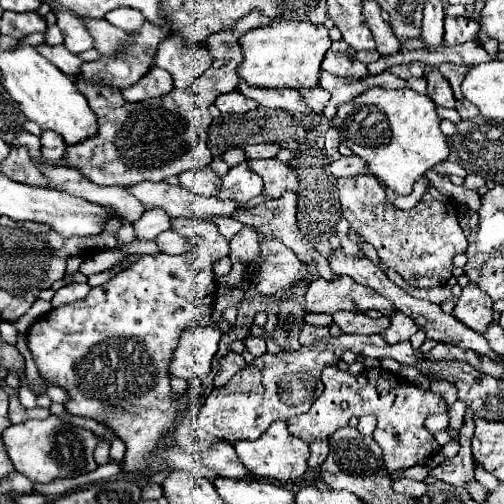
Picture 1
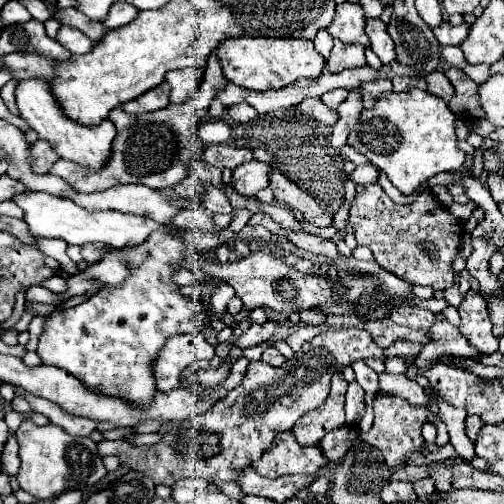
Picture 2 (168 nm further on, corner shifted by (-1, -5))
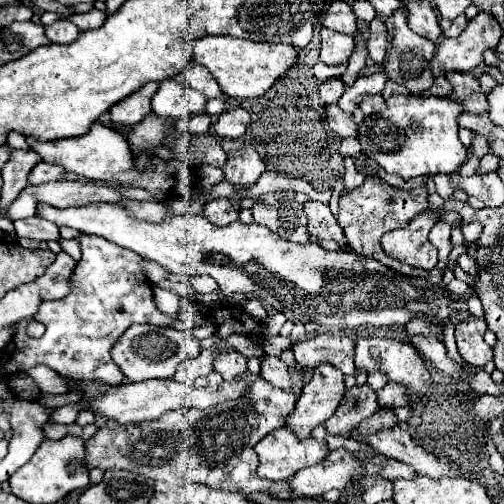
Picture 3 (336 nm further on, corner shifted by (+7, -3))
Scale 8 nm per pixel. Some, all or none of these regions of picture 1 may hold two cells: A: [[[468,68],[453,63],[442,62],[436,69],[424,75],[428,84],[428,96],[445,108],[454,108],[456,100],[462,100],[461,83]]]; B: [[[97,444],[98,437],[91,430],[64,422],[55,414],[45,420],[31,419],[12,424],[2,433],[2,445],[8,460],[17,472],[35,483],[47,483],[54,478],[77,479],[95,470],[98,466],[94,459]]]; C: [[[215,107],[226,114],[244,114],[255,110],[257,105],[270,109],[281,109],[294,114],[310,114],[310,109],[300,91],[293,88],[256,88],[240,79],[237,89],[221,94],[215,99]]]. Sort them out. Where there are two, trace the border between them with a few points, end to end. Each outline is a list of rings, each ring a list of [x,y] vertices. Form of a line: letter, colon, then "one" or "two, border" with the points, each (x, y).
A: two, border (437, 68), (437, 71), (448, 82), (456, 99)
B: one
C: two, border (236, 89), (247, 96), (258, 104)

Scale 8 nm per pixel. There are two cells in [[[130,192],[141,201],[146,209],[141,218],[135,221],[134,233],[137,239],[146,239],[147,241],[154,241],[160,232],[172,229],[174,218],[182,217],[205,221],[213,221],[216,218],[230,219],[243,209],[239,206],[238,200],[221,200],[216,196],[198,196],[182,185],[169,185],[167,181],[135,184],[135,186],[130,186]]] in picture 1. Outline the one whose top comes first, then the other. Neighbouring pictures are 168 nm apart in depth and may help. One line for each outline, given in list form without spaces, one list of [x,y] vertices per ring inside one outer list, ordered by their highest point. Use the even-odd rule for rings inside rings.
[[[167,181],[135,184],[135,186],[130,186],[130,192],[141,201],[145,209],[163,208],[173,219],[179,217],[205,221],[213,221],[216,218],[230,219],[243,209],[239,206],[238,200],[221,200],[216,196],[198,196],[182,185],[169,185]]]
[[[163,208],[146,209],[141,218],[135,221],[134,233],[137,239],[154,241],[160,232],[172,229],[172,223],[174,223],[174,219]]]

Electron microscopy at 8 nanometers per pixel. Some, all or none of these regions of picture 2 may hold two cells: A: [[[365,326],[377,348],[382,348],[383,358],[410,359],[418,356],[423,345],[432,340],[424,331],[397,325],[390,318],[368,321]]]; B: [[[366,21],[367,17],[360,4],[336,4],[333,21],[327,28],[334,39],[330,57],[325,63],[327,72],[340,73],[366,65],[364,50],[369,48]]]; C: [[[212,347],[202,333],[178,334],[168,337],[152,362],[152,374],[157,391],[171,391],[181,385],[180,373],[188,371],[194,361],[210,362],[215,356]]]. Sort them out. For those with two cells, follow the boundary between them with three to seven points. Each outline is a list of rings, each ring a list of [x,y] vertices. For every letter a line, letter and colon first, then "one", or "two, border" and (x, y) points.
A: two, border (422, 345), (419, 342), (399, 339), (382, 349)
B: two, border (334, 39), (337, 38), (349, 43), (358, 42), (364, 48)
C: one

